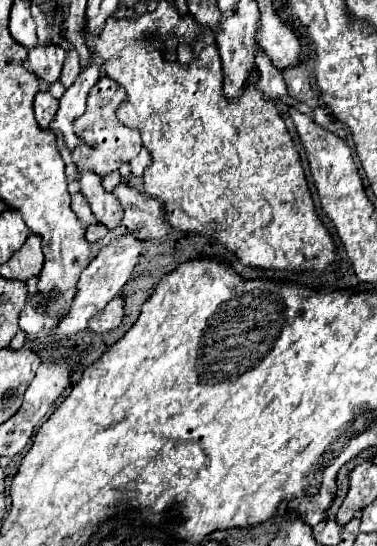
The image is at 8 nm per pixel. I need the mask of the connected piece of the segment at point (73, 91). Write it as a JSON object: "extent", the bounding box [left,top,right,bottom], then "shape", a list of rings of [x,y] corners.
{"extent":[50,58,100,148],"shape":[[[90,58],[90,64],[86,68],[82,68],[76,82],[60,98],[60,108],[54,116],[54,120],[50,122],[50,128],[64,134],[68,148],[74,148],[74,144],[78,144],[78,136],[74,136],[72,122],[86,110],[88,92],[98,82],[98,78],[100,78],[100,64],[98,64],[98,60]]]}

